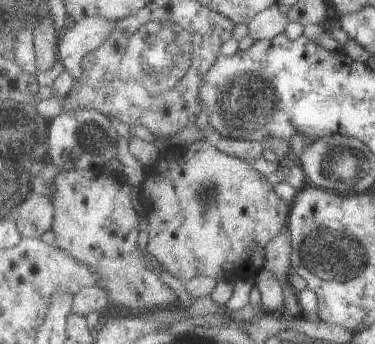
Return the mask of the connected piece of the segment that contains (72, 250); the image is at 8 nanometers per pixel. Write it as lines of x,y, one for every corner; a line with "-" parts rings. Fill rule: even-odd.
99,167
77,170
69,168
62,171
55,182
57,187
54,204
57,208
54,232
58,239
56,246
67,250
81,264
91,266
95,274
101,276
101,284
111,298
112,309
129,309
133,313
145,312
152,309
174,309
179,304
179,290
170,287
162,278
161,270
151,260
146,250
141,250
141,218
133,204
131,192
133,186
118,172
107,173

